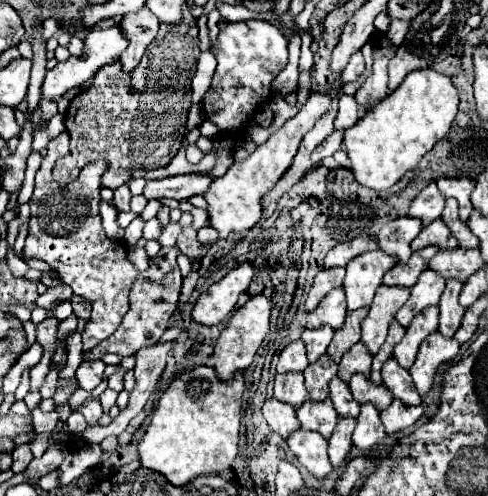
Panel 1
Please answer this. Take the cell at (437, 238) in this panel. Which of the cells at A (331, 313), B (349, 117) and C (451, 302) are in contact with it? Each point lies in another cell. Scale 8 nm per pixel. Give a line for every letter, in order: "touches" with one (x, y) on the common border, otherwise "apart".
A: apart
B: apart
C: apart

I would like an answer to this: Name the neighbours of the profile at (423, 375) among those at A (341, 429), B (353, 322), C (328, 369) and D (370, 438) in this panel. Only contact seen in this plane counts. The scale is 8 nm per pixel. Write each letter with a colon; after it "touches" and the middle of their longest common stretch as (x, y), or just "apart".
A: apart
B: apart
C: apart
D: apart

